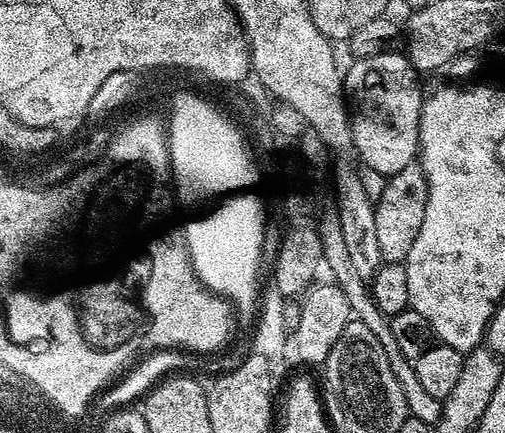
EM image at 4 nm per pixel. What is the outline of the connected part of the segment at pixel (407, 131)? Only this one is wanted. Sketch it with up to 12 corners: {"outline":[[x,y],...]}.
{"outline":[[406,53],[345,70],[351,143],[390,176],[419,153],[424,91]]}

